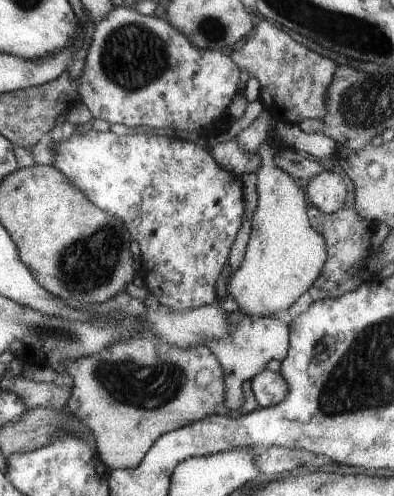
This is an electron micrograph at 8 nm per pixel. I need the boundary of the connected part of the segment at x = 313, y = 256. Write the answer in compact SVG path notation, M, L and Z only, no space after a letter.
M266 139L258 147L262 158L262 165L257 171L257 208L253 215L251 236L247 243L242 265L228 278L228 295L232 296L250 317L271 316L282 309L288 309L308 287L312 286L319 277L327 261L326 237L312 227L310 217L306 217L306 195L304 191L292 181L289 173L276 163L275 154L272 152L270 141Z

